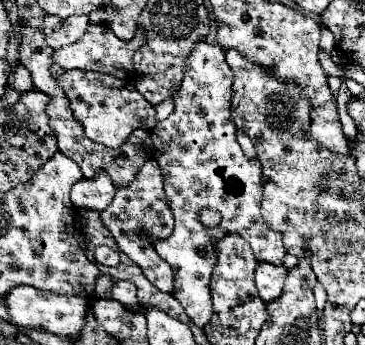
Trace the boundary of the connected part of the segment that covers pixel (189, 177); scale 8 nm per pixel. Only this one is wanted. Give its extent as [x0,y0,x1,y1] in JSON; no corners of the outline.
[150,41,286,327]

